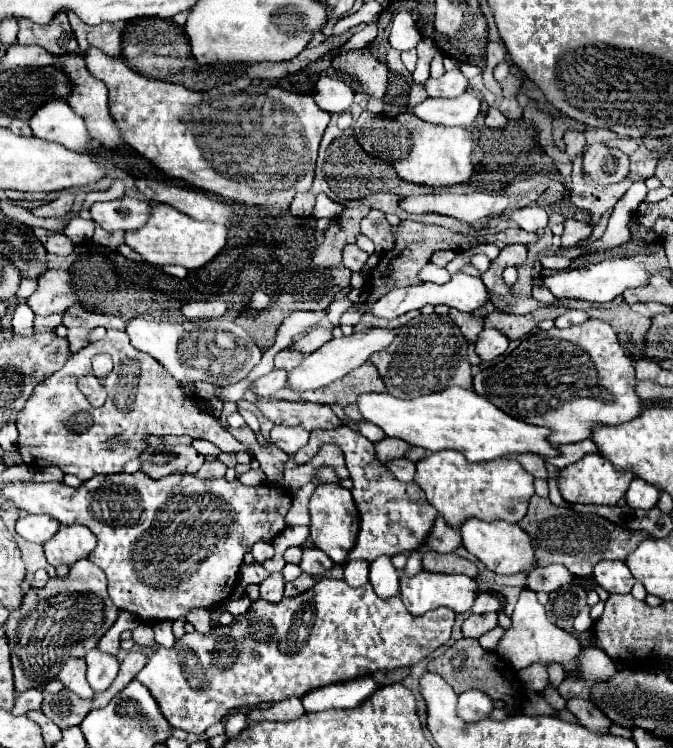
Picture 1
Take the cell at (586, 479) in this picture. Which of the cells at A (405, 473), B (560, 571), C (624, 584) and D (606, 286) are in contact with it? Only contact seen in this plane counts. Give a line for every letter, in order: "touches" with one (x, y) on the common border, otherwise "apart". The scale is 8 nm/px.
A: apart
B: apart
C: apart
D: apart

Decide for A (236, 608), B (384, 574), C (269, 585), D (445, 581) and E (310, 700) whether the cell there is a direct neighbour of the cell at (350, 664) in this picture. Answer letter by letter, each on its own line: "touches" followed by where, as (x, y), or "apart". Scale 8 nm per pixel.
A: touches (243, 612)
B: touches (380, 596)
C: touches (269, 601)
D: touches (424, 612)
E: touches (335, 682)

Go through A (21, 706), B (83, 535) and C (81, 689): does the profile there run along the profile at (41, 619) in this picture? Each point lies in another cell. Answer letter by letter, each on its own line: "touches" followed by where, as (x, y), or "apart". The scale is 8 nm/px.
A: touches (29, 688)
B: touches (78, 560)
C: touches (65, 661)

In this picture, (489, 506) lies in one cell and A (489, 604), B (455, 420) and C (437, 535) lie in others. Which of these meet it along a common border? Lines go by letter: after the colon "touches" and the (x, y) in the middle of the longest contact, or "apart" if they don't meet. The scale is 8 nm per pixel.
A: apart
B: touches (470, 460)
C: touches (446, 522)

